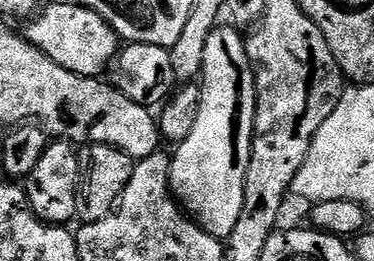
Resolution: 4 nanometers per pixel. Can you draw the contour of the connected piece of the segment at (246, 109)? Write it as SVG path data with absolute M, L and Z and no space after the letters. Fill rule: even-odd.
M219 25L208 37L200 86L202 100L196 125L172 151L170 194L199 227L225 241L236 229L236 221L240 221L244 209L244 185L252 157L258 100L254 74L246 56L246 40L235 28Z

